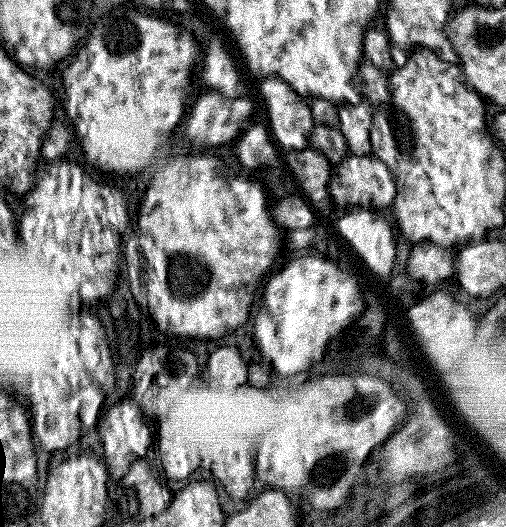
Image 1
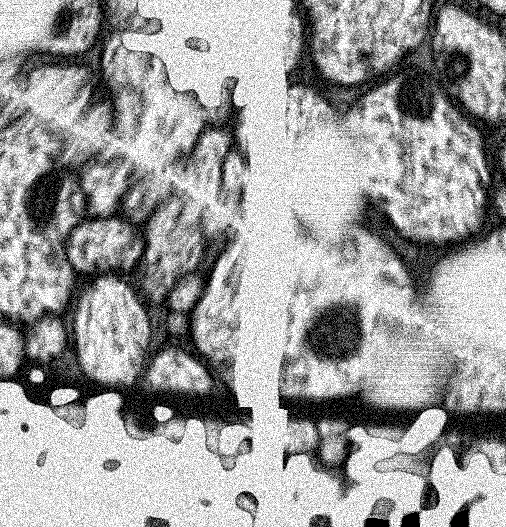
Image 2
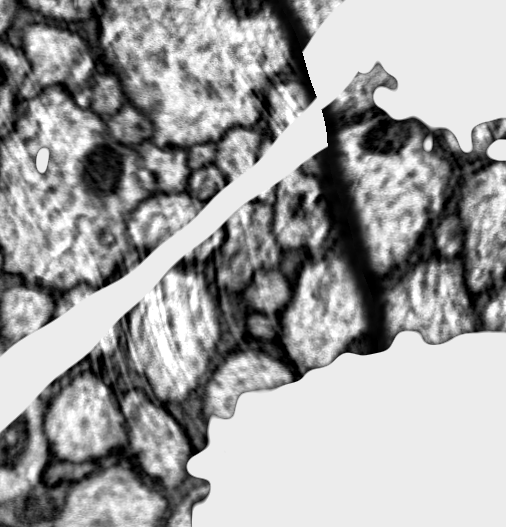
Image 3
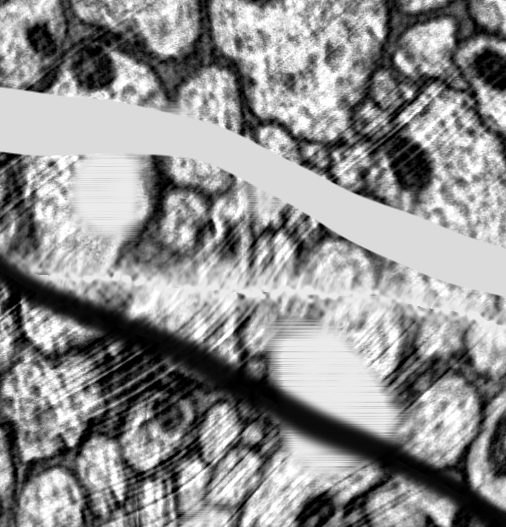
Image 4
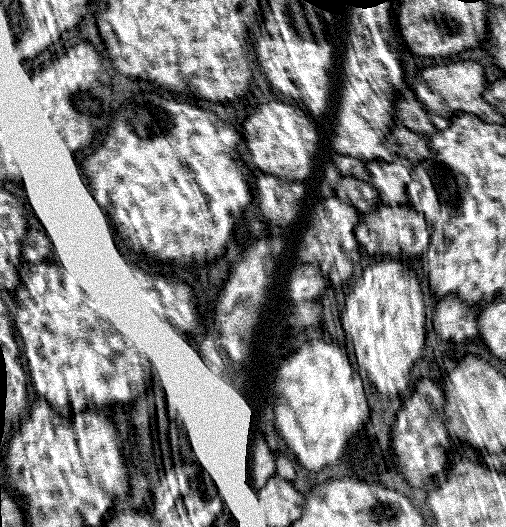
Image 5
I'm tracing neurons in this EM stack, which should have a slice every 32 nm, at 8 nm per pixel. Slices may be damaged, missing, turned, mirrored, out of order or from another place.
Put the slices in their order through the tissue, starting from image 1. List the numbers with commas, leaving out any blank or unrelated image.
1, 2, 5, 3, 4

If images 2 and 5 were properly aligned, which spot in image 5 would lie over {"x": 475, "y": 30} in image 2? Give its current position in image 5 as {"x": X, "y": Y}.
{"x": 57, "y": 71}

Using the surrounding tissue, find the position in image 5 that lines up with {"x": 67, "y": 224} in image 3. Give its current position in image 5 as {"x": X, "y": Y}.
{"x": 480, "y": 232}

